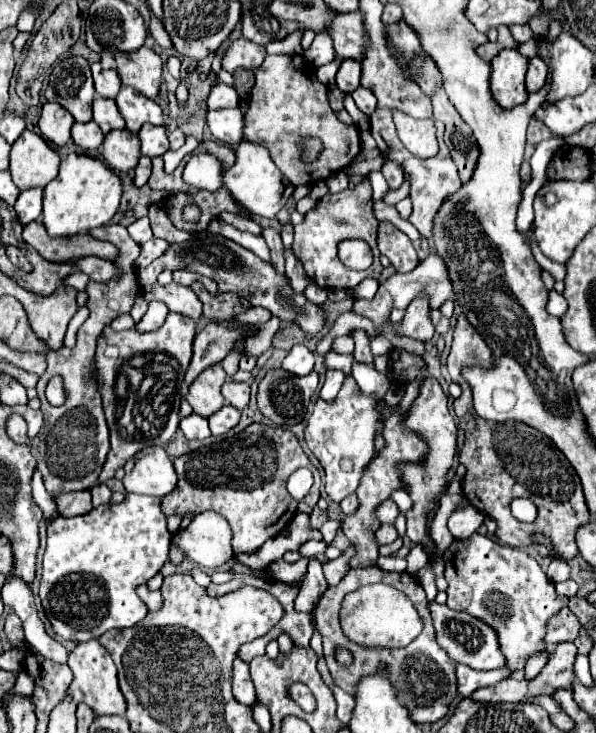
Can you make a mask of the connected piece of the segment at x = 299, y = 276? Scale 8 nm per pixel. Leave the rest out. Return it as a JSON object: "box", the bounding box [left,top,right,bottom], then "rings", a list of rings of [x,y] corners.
{"box":[284,249,310,294],"rings":[[[284,249],[285,274],[289,279],[290,286],[294,293],[300,294],[300,286],[307,286],[310,279],[304,272],[302,263],[294,255],[292,250]]]}

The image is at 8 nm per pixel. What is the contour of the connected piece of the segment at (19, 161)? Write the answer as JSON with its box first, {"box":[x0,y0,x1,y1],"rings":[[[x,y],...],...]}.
{"box":[10,131,58,189],"rings":[[[24,131],[12,145],[10,173],[20,189],[44,187],[58,175],[58,165],[58,155],[32,131]]]}

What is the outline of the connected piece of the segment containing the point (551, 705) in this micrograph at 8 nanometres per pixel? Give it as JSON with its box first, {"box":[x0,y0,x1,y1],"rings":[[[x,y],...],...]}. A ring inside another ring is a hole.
{"box":[526,695,562,713],"rings":[[[540,695],[540,697],[530,697],[530,699],[526,699],[528,703],[538,703],[538,705],[542,705],[548,713],[558,713],[558,711],[562,711],[560,707],[558,707],[558,703],[550,697],[550,695]]]}

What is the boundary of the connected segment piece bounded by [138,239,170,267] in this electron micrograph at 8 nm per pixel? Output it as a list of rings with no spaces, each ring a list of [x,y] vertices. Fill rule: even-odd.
[[[150,239],[148,243],[142,245],[142,253],[138,257],[138,267],[148,267],[150,261],[160,257],[168,247],[170,247],[170,243],[166,243],[164,239]]]

